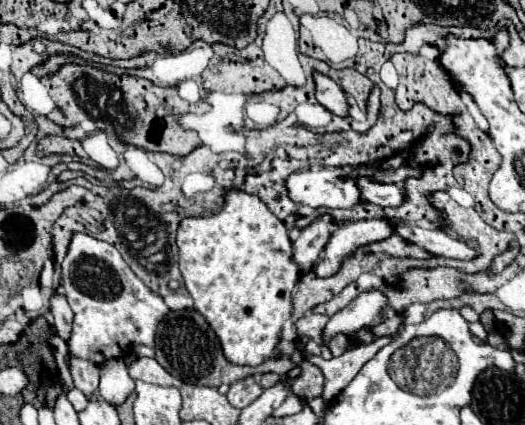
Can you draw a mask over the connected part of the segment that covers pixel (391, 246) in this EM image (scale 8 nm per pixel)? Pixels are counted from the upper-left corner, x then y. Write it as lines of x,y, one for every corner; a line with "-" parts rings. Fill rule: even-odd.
391,235
385,241
367,245
365,249
357,249
355,255
361,255
365,251
375,251
375,253
387,253
393,257
413,257
413,259
431,259
433,255
421,247
417,247
415,243
409,243
407,239
401,239
399,235

